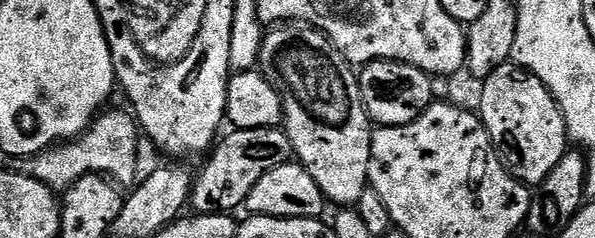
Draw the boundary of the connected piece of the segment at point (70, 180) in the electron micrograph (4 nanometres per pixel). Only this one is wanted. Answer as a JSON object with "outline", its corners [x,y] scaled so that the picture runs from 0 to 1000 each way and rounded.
{"outline":[[[178,462],[160,487],[151,534],[136,571],[116,597],[99,597],[76,639],[49,660],[42,676],[42,718],[89,790],[97,815],[109,811],[111,794],[134,748],[160,731],[182,731],[183,752],[200,777],[218,769],[224,777],[232,756],[229,731],[229,613],[235,567],[232,508],[217,466],[185,466]]]}

